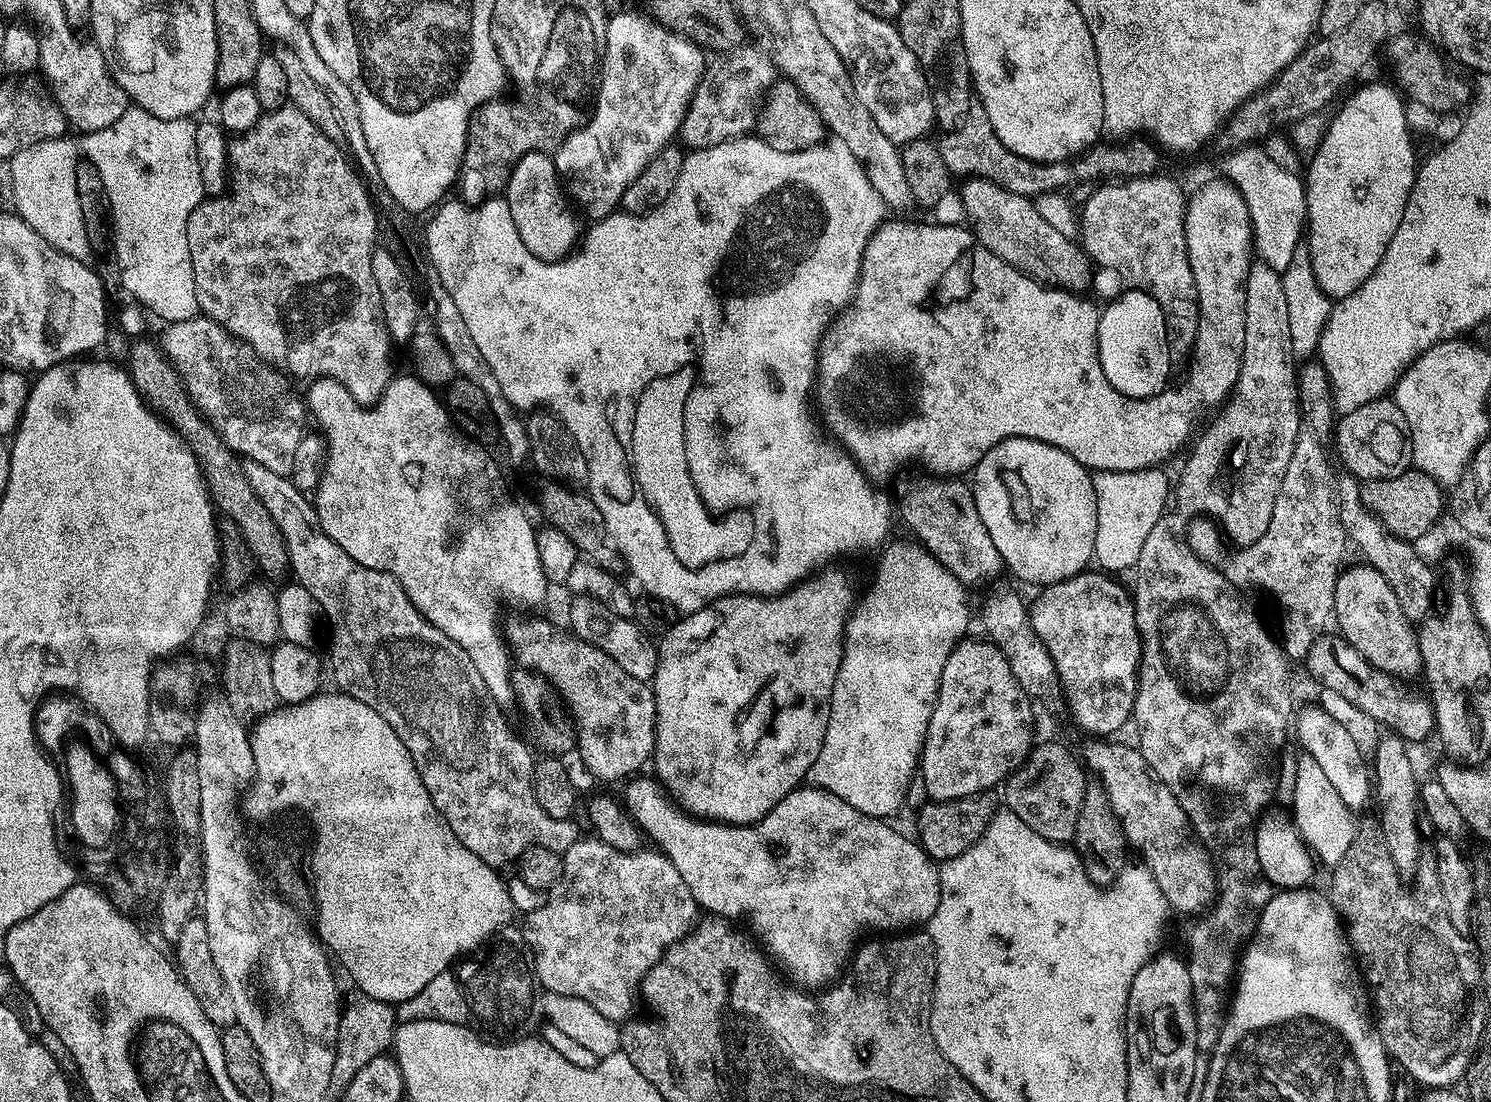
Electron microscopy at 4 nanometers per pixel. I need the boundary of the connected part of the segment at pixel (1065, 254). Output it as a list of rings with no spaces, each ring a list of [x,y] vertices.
[[[968,178],[963,181],[964,188],[959,189],[964,207],[967,227],[970,229],[975,243],[980,244],[986,250],[990,250],[998,258],[1002,258],[1010,266],[1019,268],[1027,276],[1032,276],[1039,284],[1047,284],[1050,288],[1063,288],[1073,294],[1084,294],[1092,284],[1092,272],[1090,260],[1083,247],[1073,237],[1061,234],[1054,230],[1042,214],[1038,214],[1035,203],[1029,197],[1019,196],[1002,186],[998,186],[993,180]]]

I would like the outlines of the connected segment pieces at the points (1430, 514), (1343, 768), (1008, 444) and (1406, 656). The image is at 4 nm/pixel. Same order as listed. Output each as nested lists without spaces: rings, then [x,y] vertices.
[[[1409,470],[1394,478],[1366,480],[1359,487],[1358,499],[1365,510],[1376,516],[1385,530],[1399,540],[1416,541],[1441,519],[1443,512],[1440,511],[1446,508],[1446,496],[1440,493],[1443,492],[1441,485],[1419,470]]]
[[[1319,706],[1304,708],[1301,712],[1299,709],[1294,716],[1294,736],[1300,739],[1298,744],[1303,755],[1314,758],[1314,762],[1322,766],[1322,774],[1326,774],[1330,786],[1338,790],[1338,798],[1342,798],[1348,808],[1359,810],[1367,802],[1368,796],[1370,800],[1374,784],[1370,779],[1369,765],[1368,768],[1364,765],[1367,764],[1366,758],[1358,750],[1358,746],[1354,746],[1354,738],[1350,738],[1350,730],[1344,729],[1342,722],[1330,718],[1327,710]]]
[[[1017,436],[998,442],[976,463],[970,487],[982,526],[998,546],[1005,569],[1022,583],[1057,584],[1089,567],[1098,526],[1092,477],[1068,452]]]
[[[1360,562],[1357,568],[1345,567],[1336,577],[1334,624],[1340,627],[1337,629],[1345,642],[1366,657],[1373,668],[1393,678],[1421,675],[1424,663],[1417,629],[1413,621],[1402,614],[1402,606],[1398,606],[1390,582],[1386,582],[1378,570],[1369,568],[1367,563]]]

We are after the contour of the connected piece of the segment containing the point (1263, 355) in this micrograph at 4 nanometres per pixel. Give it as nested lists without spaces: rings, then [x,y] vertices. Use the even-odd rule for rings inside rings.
[[[1256,262],[1249,267],[1248,277],[1244,283],[1246,290],[1246,342],[1240,359],[1240,369],[1236,384],[1232,387],[1232,395],[1219,409],[1216,421],[1201,434],[1189,453],[1187,460],[1191,462],[1192,472],[1204,472],[1214,474],[1218,466],[1222,466],[1224,458],[1232,454],[1238,454],[1234,460],[1238,460],[1244,454],[1242,446],[1236,444],[1248,444],[1248,442],[1264,442],[1266,448],[1280,448],[1280,458],[1290,458],[1294,454],[1296,440],[1302,431],[1302,417],[1300,415],[1300,403],[1298,402],[1298,390],[1296,389],[1296,377],[1298,375],[1298,361],[1290,346],[1290,317],[1286,314],[1286,293],[1282,291],[1281,273],[1275,272],[1270,266]]]

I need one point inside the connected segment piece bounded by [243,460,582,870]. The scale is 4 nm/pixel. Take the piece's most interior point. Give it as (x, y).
(478, 773)

